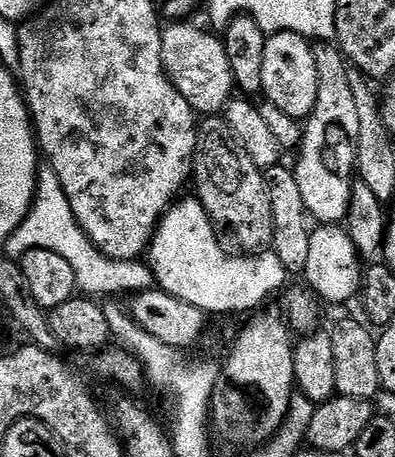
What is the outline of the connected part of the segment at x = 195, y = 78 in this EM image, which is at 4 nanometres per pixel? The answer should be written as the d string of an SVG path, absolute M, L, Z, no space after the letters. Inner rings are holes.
M169 23L164 26L163 65L169 81L187 99L193 112L220 114L235 97L235 82L231 63L225 50L225 42L208 28L196 29L193 23ZM217 36L217 37L216 37ZM221 109L221 112L219 112Z

